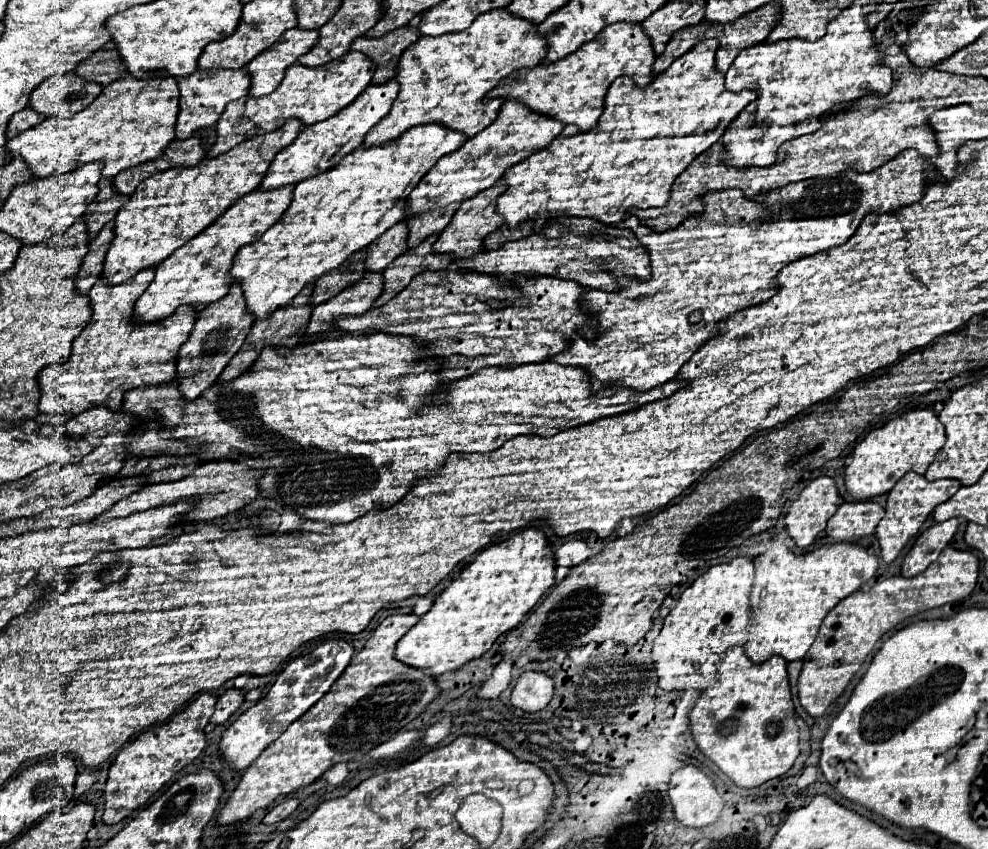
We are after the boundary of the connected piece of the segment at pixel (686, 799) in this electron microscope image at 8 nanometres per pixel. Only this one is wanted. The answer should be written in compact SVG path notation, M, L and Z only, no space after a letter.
M683 766L673 772L667 794L671 798L675 818L691 828L713 824L723 810L723 800L711 778L695 766Z

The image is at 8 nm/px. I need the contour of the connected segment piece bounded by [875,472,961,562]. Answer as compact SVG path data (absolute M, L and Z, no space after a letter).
M907 472L889 492L887 506L885 506L885 518L879 522L879 526L875 530L875 536L881 546L881 558L885 562L893 562L897 558L897 554L903 550L903 546L909 542L909 538L919 532L921 524L935 510L935 506L939 506L941 502L951 498L959 488L961 488L961 484L957 480L927 482L925 476L919 476L915 472Z

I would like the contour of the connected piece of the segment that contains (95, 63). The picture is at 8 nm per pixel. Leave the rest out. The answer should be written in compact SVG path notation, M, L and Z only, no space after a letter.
M105 46L99 52L95 52L91 56L91 60L85 60L83 64L79 64L75 68L75 72L79 76L83 76L85 80L97 82L101 86L107 86L127 74L123 60L121 60L117 48L113 48L113 46Z

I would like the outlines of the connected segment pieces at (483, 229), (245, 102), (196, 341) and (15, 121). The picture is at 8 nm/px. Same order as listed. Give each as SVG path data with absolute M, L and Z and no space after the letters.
M499 180L499 184L495 184L495 188L489 188L487 192L479 192L479 196L473 196L467 202L461 202L461 208L455 212L451 224L441 232L439 240L435 242L435 252L443 252L443 254L453 254L453 258L473 258L475 254L483 252L483 240L487 234L495 232L501 224L503 218L497 214L497 198L507 190L507 182Z
M347 52L331 64L319 68L309 68L295 62L291 68L287 68L285 78L275 92L267 96L245 96L227 104L223 116L217 122L217 142L215 148L211 148L209 156L225 154L243 140L277 130L285 124L287 118L299 118L307 126L331 118L331 114L343 110L371 84L375 68L377 66L363 52Z
M239 282L231 286L231 290L227 292L227 296L223 296L223 300L217 300L215 304L207 304L207 308L199 312L195 328L189 340L181 346L179 360L177 360L179 390L187 400L195 400L197 396L201 396L203 390L215 384L215 380L225 370L229 360L239 352L251 326L253 326L253 316L247 310L245 296Z
M29 106L23 108L21 112L17 112L17 114L11 118L9 130L7 130L7 138L15 138L15 136L19 136L23 130L37 126L37 124L43 122L43 120L45 120L45 116L43 116L43 114L37 114L33 108L29 108Z

